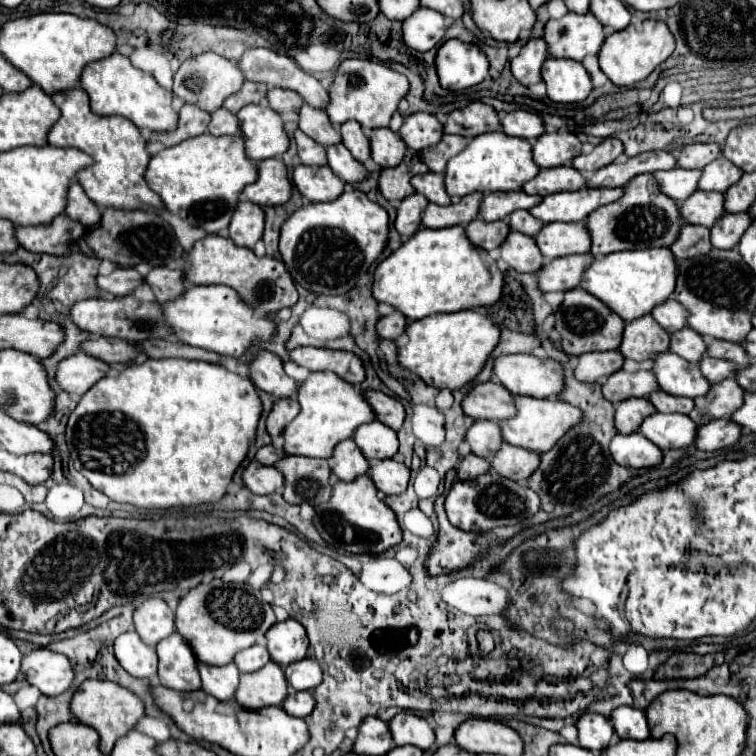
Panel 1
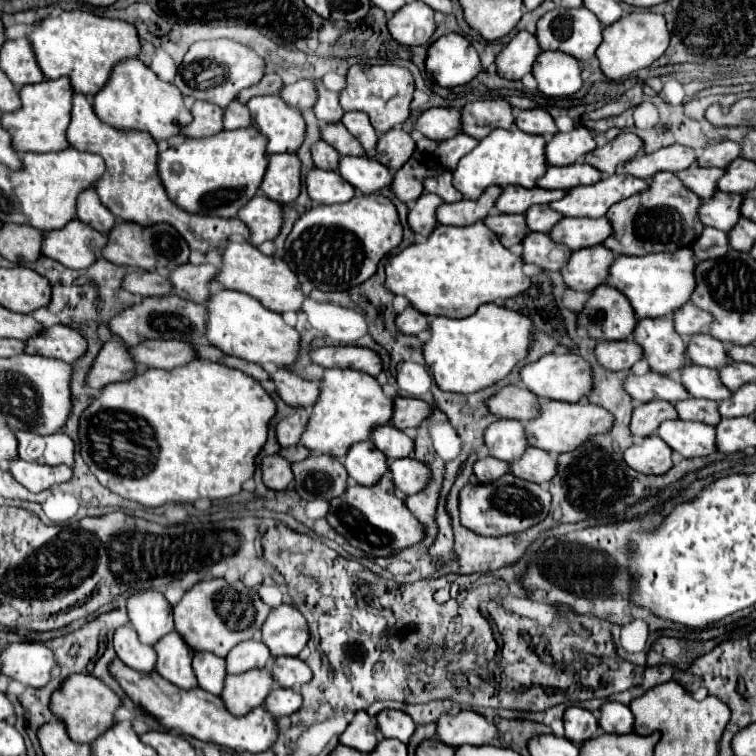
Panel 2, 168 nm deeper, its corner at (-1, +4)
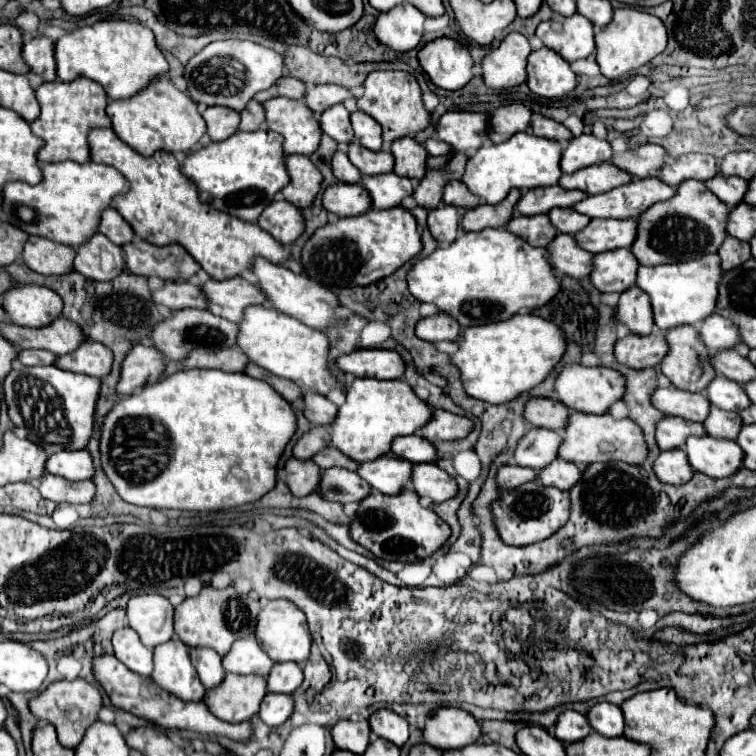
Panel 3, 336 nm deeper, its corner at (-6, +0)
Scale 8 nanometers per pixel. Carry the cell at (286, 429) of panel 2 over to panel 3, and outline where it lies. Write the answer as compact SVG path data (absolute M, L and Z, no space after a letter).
M314 426L310 428L310 432L306 432L294 446L294 456L300 460L308 460L312 458L312 454L320 452L328 448L328 428L322 426Z

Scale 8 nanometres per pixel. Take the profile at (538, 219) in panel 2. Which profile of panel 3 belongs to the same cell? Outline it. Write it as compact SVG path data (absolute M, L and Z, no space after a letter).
M556 208L556 210L550 210L548 216L550 216L552 224L564 234L576 234L590 222L588 216L576 214L576 210L572 210L572 208Z

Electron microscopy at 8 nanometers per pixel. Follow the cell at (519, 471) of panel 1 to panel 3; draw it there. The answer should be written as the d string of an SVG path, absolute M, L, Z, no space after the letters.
M556 458L552 464L548 464L544 470L540 470L538 480L544 486L570 490L582 478L582 474L584 472L576 464L572 464L568 460L562 460L562 458Z

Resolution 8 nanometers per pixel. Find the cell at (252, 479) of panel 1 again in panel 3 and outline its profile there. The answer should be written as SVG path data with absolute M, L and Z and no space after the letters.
M290 458L286 462L286 484L294 496L308 496L318 490L322 470L312 460Z

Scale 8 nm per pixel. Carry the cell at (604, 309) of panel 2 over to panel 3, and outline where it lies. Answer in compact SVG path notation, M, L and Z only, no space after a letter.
M632 286L626 292L622 292L620 302L616 306L616 318L622 320L634 334L650 334L654 328L654 318L652 304L644 290Z

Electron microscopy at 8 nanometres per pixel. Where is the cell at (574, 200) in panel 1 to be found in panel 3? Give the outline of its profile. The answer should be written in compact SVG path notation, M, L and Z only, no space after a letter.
M636 178L630 184L584 198L574 210L590 218L638 218L648 206L664 202L674 194L676 188L664 184L660 178Z

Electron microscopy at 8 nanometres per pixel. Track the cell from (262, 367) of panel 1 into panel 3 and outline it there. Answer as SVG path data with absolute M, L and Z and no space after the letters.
M304 392L304 416L310 420L312 426L330 426L332 418L336 418L336 404L332 404L326 396L318 392Z

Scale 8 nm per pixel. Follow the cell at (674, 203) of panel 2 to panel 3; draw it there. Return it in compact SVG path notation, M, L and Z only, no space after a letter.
M686 180L678 186L678 192L674 198L666 202L658 202L650 206L640 218L638 218L638 236L632 244L632 252L644 266L658 266L658 264L672 264L672 262L688 262L702 258L706 254L716 254L728 232L724 230L724 222L728 220L728 206L724 206L706 186L698 180Z

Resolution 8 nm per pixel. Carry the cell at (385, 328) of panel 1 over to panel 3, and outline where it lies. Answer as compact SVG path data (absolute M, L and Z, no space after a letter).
M438 312L436 316L422 318L416 324L416 336L428 342L440 342L440 340L456 342L456 338L460 338L460 324L452 316Z

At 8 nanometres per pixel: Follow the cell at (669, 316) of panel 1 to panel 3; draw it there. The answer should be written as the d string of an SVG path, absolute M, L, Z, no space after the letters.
M712 314L710 318L706 318L700 324L698 332L700 332L700 338L706 344L706 348L714 354L720 350L738 348L742 344L740 334L738 334L738 326L720 314Z

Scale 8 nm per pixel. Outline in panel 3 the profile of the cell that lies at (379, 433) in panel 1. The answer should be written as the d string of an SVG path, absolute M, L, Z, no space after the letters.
M412 434L412 436L398 436L392 444L392 452L400 458L406 458L414 464L420 462L436 462L436 448L432 442L428 442L426 438Z

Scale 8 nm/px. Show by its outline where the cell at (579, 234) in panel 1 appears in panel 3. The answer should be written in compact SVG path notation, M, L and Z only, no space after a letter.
M592 220L576 234L578 244L592 252L608 252L616 248L630 248L636 240L636 220Z

